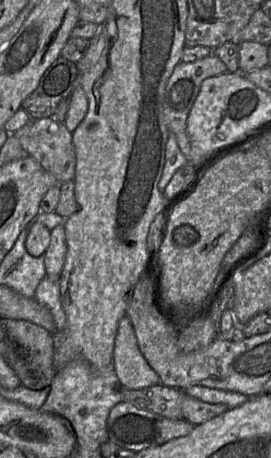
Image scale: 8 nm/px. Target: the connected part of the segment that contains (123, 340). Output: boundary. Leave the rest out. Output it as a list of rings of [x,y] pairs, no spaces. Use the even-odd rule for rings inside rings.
[[[127,315],[118,324],[113,365],[124,388],[143,389],[160,383],[159,375],[139,349],[132,322]]]

